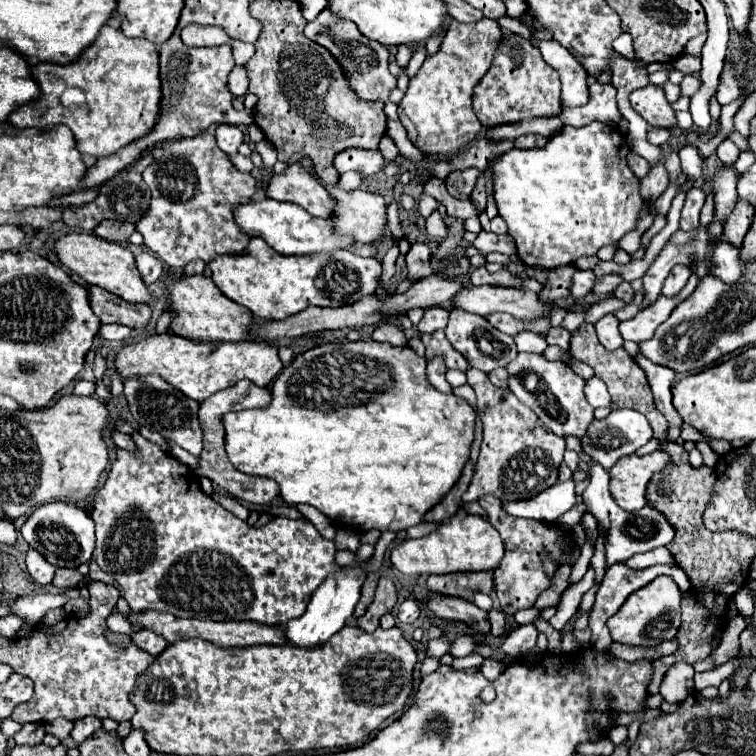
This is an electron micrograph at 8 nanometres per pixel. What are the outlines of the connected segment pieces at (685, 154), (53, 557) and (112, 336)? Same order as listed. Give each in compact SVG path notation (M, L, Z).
M686 144L678 152L678 156L680 156L680 162L682 162L682 170L686 174L686 180L688 182L696 182L702 176L702 166L704 166L704 162L700 158L700 152L694 146Z
M50 502L40 506L22 526L24 540L38 550L50 564L76 568L90 560L94 550L94 522L92 518L76 504L68 502Z
M104 324L100 328L100 334L106 340L126 340L132 334L132 330L128 326L122 326L122 324Z

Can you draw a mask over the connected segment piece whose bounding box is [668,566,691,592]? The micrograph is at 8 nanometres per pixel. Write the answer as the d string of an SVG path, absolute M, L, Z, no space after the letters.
M668 566L668 576L672 576L682 592L690 589L691 582L685 572L678 566Z

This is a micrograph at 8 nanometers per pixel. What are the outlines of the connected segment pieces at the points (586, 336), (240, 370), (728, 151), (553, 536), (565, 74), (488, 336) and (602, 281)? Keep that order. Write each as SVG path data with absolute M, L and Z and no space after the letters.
M586 324L586 326L582 326L580 330L576 330L572 334L572 338L570 338L570 354L576 360L582 360L582 362L586 362L588 366L594 368L596 378L600 378L608 386L608 392L612 396L614 408L632 408L632 410L638 410L652 424L654 438L662 438L666 434L668 422L660 414L660 410L656 410L656 404L654 404L654 398L652 398L652 392L650 392L650 386L648 386L648 378L644 376L644 370L634 362L634 358L624 348L604 350L604 346L600 346L600 342L596 338L594 326Z
M158 334L140 340L138 344L124 346L116 354L116 372L122 380L138 378L138 376L160 376L168 384L176 386L188 398L196 402L204 402L208 396L234 386L238 380L248 378L258 386L270 386L274 378L282 370L282 362L278 358L278 348L268 346L266 342L192 342L176 334Z
M726 139L718 144L716 154L718 154L718 158L720 158L724 164L728 164L728 162L736 162L736 160L738 160L740 150L738 150L738 146L732 144L731 140Z
M492 496L480 498L478 504L486 510L488 520L500 532L500 536L506 544L504 560L494 570L494 586L496 586L500 610L508 616L514 616L522 608L532 608L536 598L552 586L552 578L548 578L548 574L542 566L544 554L554 562L556 568L560 568L564 564L574 564L580 556L580 548L576 546L570 530L566 532L562 526L558 526L554 522L536 522L530 518L510 516L504 512L502 502L498 498L492 498Z
M536 40L532 44L542 52L542 58L560 74L562 80L562 104L564 106L584 106L588 102L588 72L576 58L560 46L556 40Z
M450 310L450 322L446 326L446 338L468 360L468 364L472 368L478 368L482 372L492 372L498 366L506 366L518 354L512 336L508 338L506 334L498 332L486 318L470 314L470 312L462 312L462 310Z
M606 274L602 278L596 278L596 286L594 286L594 294L598 296L608 296L616 290L616 286L624 282L624 278L620 274Z

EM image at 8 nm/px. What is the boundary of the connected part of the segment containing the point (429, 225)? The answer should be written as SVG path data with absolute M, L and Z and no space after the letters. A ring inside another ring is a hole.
M437 210L426 219L425 230L429 237L426 237L424 242L431 241L432 243L435 243L435 245L442 242L448 235L448 228L446 228L446 225Z

